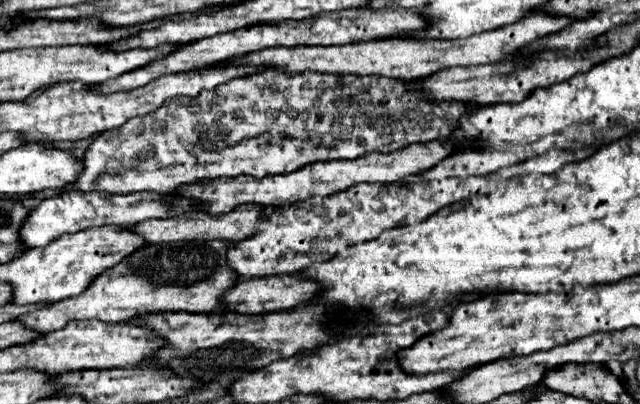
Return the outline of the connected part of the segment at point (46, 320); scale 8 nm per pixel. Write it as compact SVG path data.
M225 240L167 242L139 248L133 256L105 270L83 294L23 314L19 320L27 328L53 332L65 328L71 320L97 318L103 322L127 322L145 312L223 312L225 308L219 308L219 296L227 292L231 280L237 280L227 264L227 248L229 242Z

